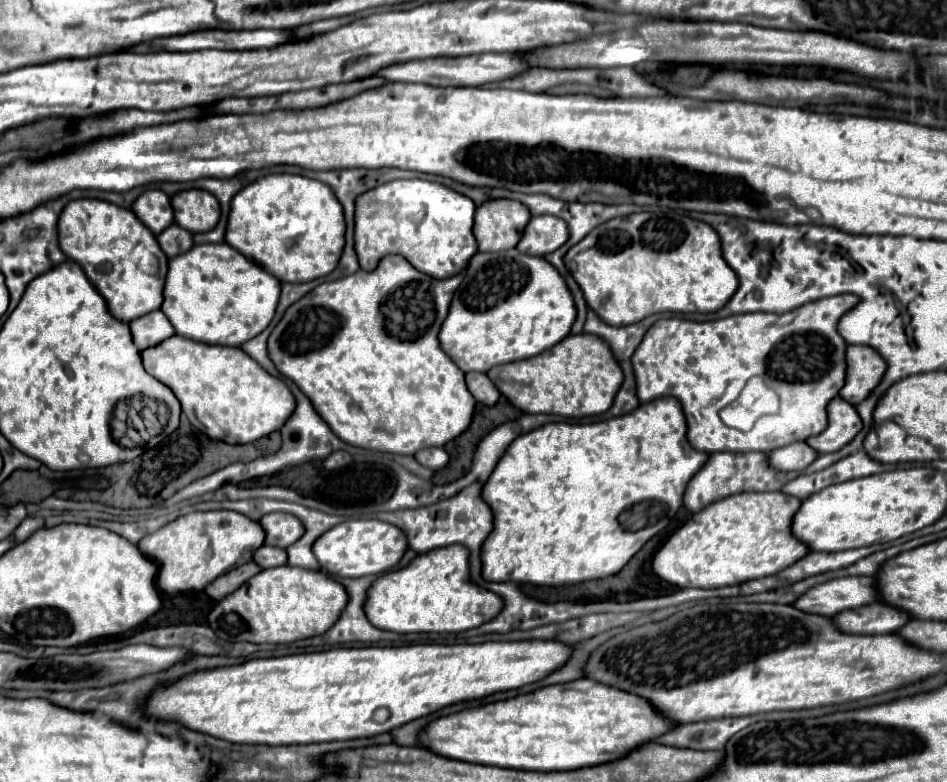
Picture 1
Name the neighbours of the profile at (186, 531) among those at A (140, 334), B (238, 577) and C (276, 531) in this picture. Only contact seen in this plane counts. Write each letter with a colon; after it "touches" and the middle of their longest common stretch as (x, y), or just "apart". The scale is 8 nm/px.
A: apart
B: touches (228, 571)
C: touches (264, 531)

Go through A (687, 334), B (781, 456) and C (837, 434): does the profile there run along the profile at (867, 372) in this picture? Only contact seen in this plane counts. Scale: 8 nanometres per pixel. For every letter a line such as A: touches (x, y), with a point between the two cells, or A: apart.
A: touches (846, 370)
B: apart
C: touches (846, 401)

